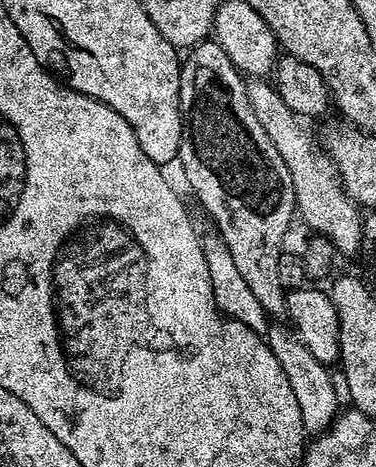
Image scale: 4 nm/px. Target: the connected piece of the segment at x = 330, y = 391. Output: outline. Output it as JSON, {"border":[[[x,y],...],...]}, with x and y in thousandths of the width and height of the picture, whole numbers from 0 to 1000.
{"border":[[[753,692],[723,694],[707,715],[705,728],[726,760],[737,760],[737,773],[747,779],[747,790],[766,805],[769,829],[787,848],[790,867],[801,878],[806,916],[814,925],[862,925],[880,904],[899,891],[907,865],[875,797],[872,784],[843,773],[822,747],[790,717]]]}

